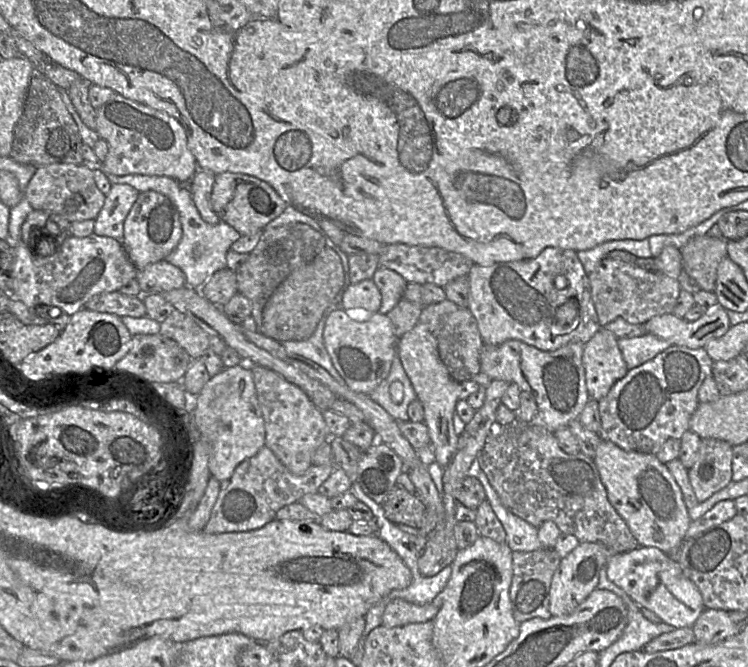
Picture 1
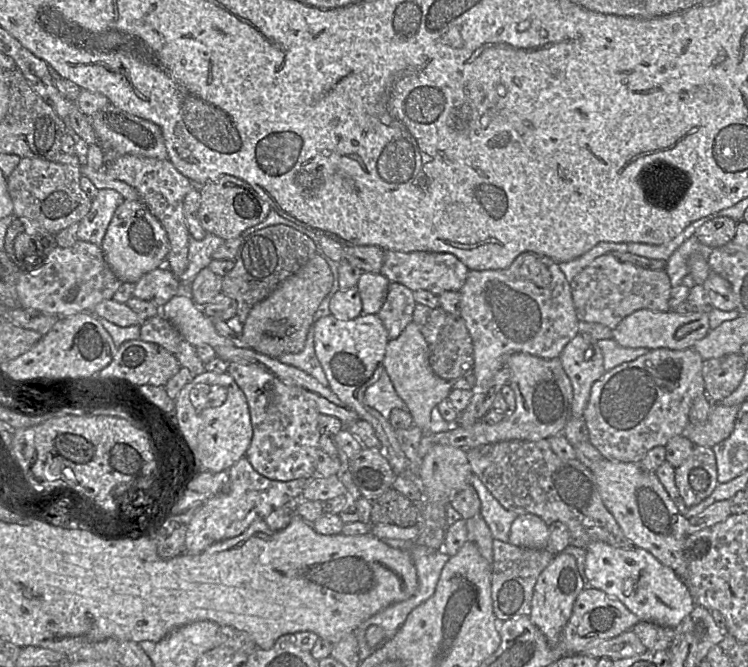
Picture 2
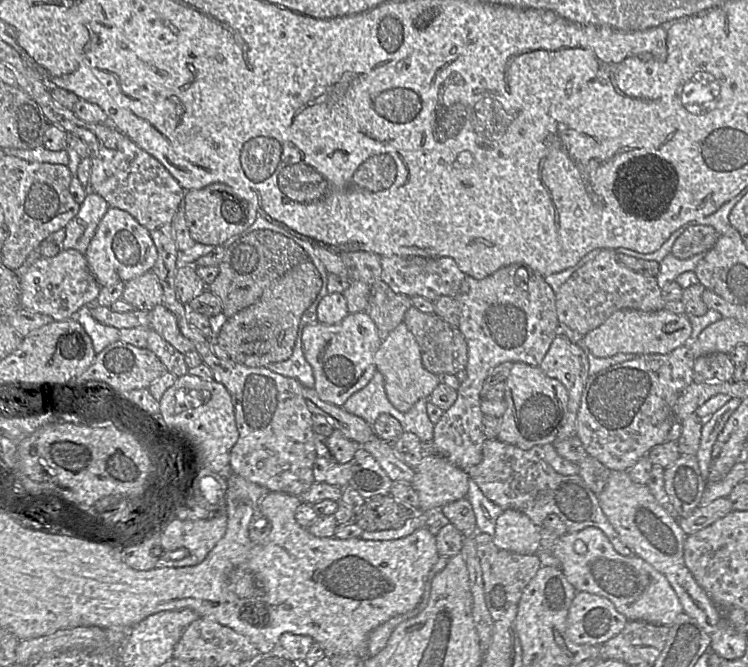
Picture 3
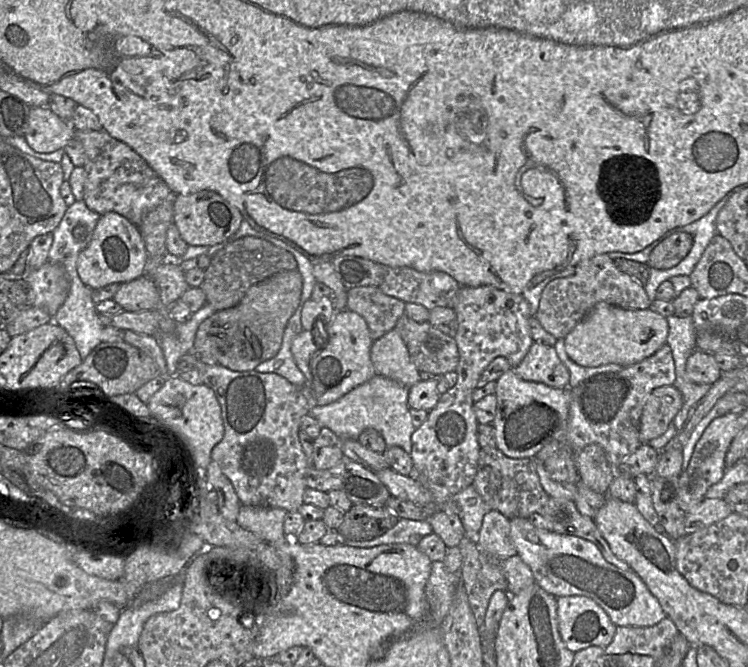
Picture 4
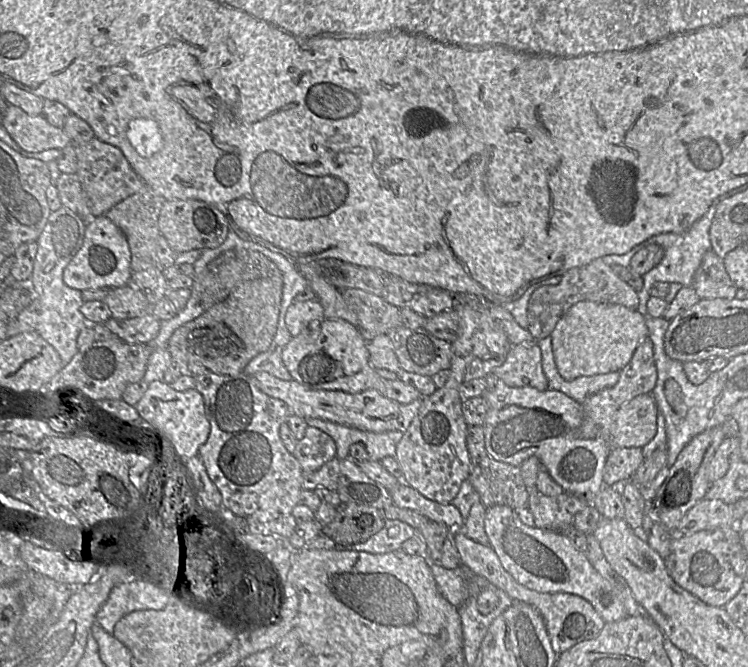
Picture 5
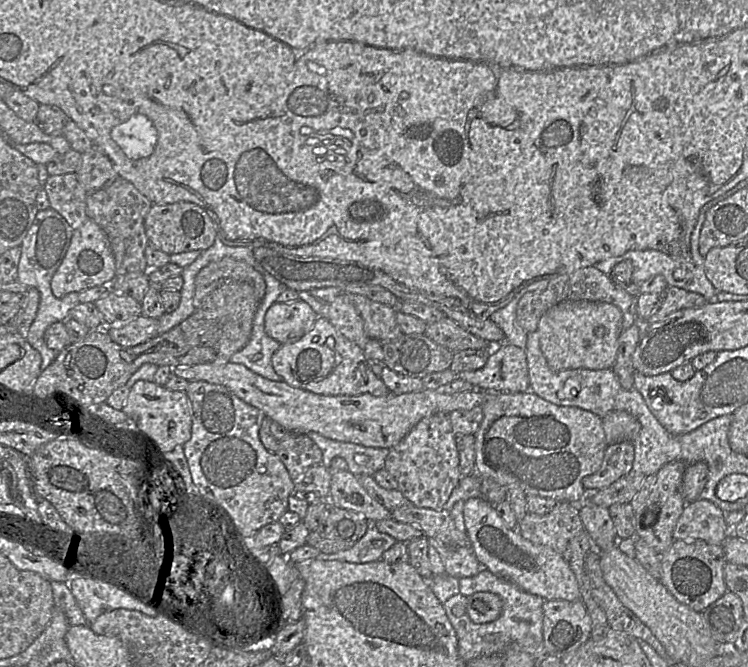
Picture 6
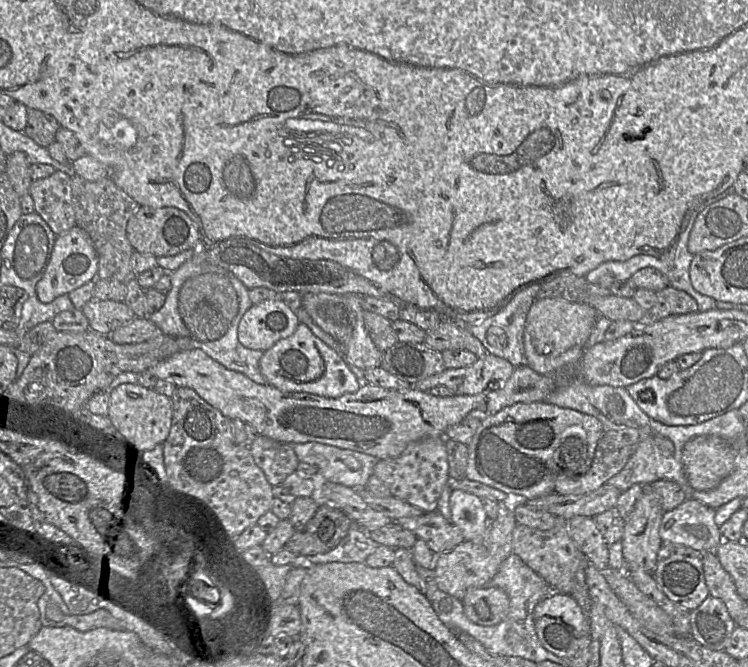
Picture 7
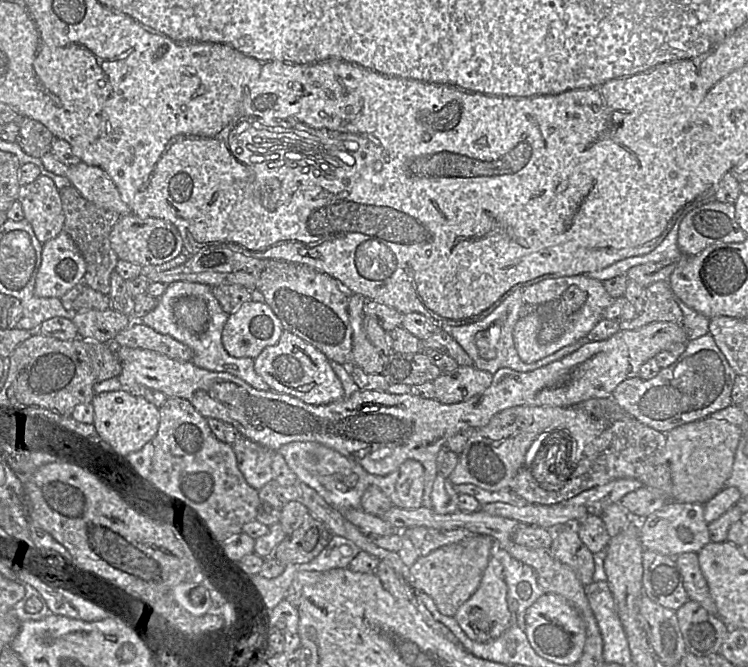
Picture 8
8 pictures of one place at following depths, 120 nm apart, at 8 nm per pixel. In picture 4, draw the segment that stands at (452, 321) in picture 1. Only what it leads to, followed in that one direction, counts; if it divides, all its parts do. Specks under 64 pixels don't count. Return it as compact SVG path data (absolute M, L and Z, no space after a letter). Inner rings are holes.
M403 315L395 329L403 339L410 358L420 373L444 375L456 370L459 362L459 352L454 337L451 337L433 327L428 321L419 323Z

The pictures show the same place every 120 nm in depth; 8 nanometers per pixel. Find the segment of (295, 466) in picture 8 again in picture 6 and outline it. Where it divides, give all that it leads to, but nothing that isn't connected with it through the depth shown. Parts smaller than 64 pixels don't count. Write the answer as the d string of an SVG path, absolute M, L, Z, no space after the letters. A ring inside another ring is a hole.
M313 431L308 432L307 435L321 449L321 463L326 468L330 468L335 457L341 457L347 463L347 471L357 477L374 476L378 470L384 468L390 452L390 449L387 448L365 447L359 444L332 440Z

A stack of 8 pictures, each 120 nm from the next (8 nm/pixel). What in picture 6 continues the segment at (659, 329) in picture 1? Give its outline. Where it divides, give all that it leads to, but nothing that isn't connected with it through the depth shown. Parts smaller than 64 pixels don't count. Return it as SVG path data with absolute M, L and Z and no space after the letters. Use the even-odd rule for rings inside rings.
M564 301L550 308L539 320L539 344L548 366L554 371L612 368L617 357L618 338L624 313L605 302Z

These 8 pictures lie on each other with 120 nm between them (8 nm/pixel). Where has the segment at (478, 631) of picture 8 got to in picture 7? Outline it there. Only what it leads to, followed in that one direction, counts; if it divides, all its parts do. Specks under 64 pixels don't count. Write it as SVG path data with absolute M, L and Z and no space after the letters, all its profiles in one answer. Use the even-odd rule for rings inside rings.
M484 586L469 590L462 599L466 617L475 625L491 627L502 622L508 612L509 597L500 588Z

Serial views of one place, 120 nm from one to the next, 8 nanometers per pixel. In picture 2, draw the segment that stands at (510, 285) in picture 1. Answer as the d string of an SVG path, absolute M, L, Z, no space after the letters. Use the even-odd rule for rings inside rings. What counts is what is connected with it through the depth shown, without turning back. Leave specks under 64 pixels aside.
M523 252L513 263L499 270L471 270L467 273L460 289L460 317L465 321L472 339L474 365L472 373L475 384L471 387L472 397L468 406L452 425L468 427L477 419L479 396L484 392L494 374L505 366L506 360L515 353L527 353L543 359L559 357L567 343L579 334L579 319L573 304L570 283L560 270L559 263L534 252Z

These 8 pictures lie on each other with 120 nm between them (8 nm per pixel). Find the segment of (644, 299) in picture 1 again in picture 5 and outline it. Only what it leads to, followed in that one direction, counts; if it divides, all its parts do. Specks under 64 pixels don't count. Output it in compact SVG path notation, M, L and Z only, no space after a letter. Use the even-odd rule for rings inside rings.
M597 258L590 263L572 268L561 275L561 280L554 285L541 285L532 293L527 306L527 330L536 339L549 337L557 322L568 309L579 301L593 301L604 304L620 304L630 310L636 310L639 304L638 293L614 272L613 268L605 264L602 258Z

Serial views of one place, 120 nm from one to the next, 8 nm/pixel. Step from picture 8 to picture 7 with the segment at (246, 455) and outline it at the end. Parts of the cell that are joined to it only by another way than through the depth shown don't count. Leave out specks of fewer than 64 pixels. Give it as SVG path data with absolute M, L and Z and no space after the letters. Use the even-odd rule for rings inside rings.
M262 435L252 439L250 452L272 487L280 486L290 474L296 471L300 463L292 444L282 443Z

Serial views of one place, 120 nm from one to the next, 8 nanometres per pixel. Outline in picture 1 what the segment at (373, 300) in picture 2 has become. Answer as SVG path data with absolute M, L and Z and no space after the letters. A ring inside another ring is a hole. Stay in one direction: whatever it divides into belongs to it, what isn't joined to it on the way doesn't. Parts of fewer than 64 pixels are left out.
M379 267L373 274L372 280L382 297L378 313L387 314L401 299L408 282L397 272L385 267Z

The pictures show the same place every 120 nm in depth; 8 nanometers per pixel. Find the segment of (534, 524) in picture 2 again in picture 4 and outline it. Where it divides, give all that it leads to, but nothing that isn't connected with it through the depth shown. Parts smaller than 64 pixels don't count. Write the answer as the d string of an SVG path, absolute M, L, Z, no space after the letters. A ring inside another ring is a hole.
M493 509L483 517L477 543L483 552L498 560L517 555L510 539L510 519Z

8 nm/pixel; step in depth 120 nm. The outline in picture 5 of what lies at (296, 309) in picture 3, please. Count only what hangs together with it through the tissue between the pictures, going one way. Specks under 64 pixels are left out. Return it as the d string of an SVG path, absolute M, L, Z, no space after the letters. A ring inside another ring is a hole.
M283 276L249 280L236 287L222 302L219 302L194 320L180 326L171 335L167 350L172 361L200 364L218 375L238 375L249 361L270 347L277 332L280 305L282 302Z

